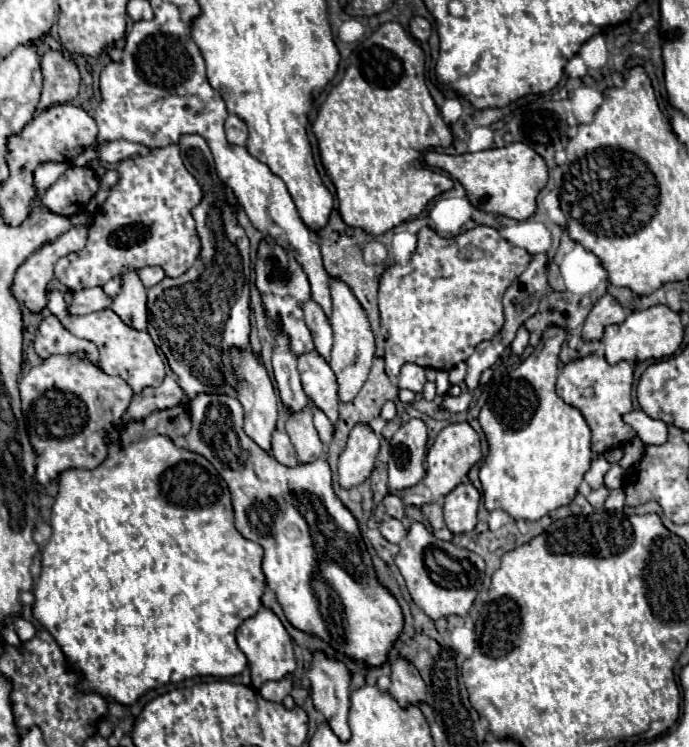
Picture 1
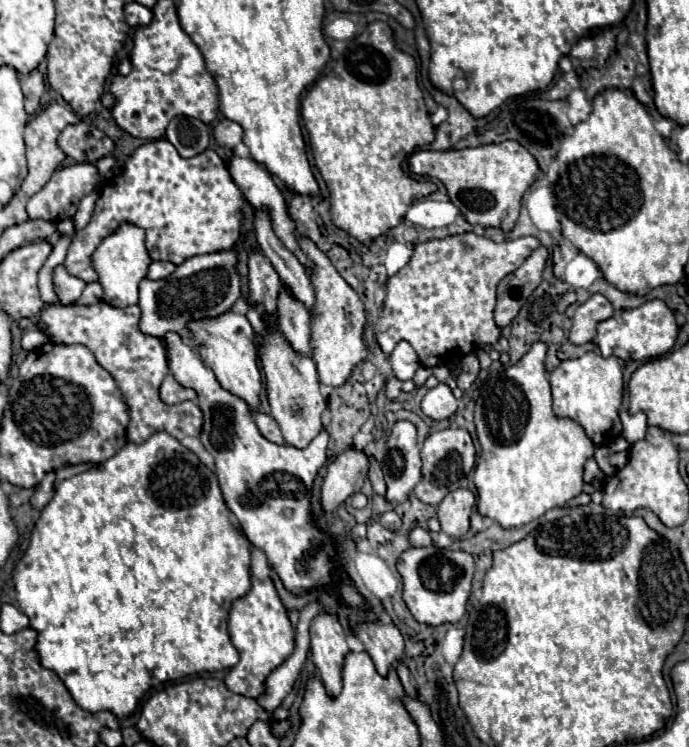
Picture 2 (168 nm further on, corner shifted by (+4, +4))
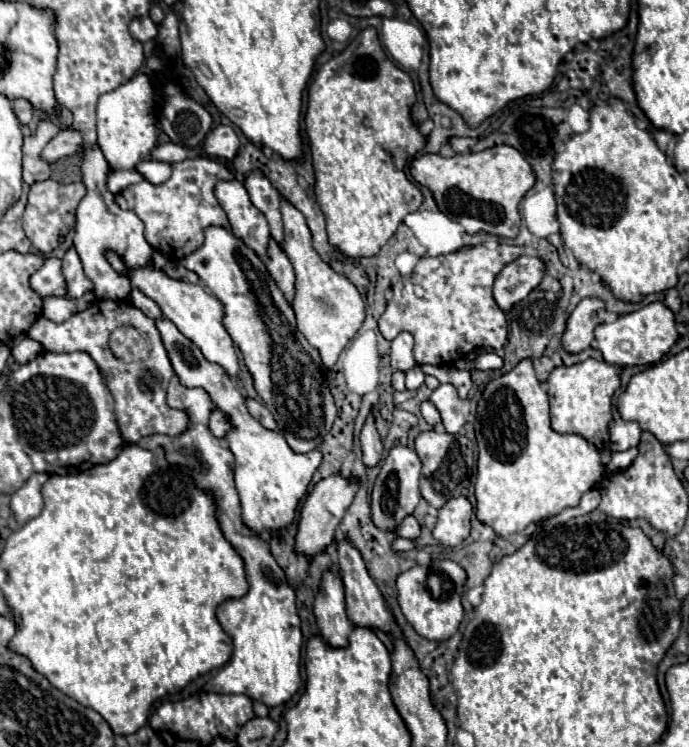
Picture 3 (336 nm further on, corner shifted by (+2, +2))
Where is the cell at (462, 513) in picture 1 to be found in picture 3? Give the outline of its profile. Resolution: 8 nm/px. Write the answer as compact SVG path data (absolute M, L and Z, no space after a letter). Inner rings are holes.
M465 496L451 498L445 506L439 508L437 526L433 528L433 538L443 546L461 544L471 531L473 506Z

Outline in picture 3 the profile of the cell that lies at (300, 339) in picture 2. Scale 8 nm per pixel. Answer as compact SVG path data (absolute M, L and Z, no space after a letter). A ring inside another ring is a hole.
M269 240L269 260L267 260L267 270L277 282L279 290L285 294L287 302L293 302L295 298L295 274L289 258L283 254L283 250L277 246L277 242Z

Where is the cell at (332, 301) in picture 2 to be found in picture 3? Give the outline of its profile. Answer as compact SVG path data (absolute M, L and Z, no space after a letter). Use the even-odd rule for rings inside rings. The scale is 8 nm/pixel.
M281 200L283 228L285 228L285 254L289 256L295 270L295 300L293 310L297 316L297 328L307 338L307 342L319 350L321 360L327 370L333 370L339 354L349 344L349 340L357 334L365 320L365 304L357 288L341 274L337 274L329 264L325 264L313 248L313 240L309 228L305 226L303 214L289 206L289 202Z

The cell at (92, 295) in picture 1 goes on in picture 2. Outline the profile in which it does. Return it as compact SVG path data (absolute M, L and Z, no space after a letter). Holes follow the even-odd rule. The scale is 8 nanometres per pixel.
M59 264L53 270L53 286L55 286L55 292L57 292L57 296L59 296L59 300L63 304L73 304L81 296L83 288L85 288L85 282L75 278L75 276L71 276L63 268L63 264Z

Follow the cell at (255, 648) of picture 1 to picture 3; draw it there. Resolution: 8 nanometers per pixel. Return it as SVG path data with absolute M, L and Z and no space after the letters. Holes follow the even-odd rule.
M173 376L167 388L167 404L171 408L187 412L191 416L191 428L179 436L153 434L141 438L139 446L147 450L163 446L169 462L189 468L197 486L215 496L223 536L243 558L249 580L249 592L245 596L227 600L217 608L217 620L233 640L233 656L205 684L205 690L213 690L217 694L245 694L257 702L263 702L269 708L279 706L297 692L301 682L299 660L303 636L299 614L295 608L295 592L293 588L289 588L285 572L277 566L275 558L269 552L269 546L259 540L259 536L253 534L241 520L241 506L233 484L233 454L207 428L207 420L213 410L209 394L205 394L205 390L201 388L185 388L179 384L179 378Z

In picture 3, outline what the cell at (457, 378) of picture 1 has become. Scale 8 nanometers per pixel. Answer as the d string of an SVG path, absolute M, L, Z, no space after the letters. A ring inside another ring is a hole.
M425 400L421 404L421 414L427 420L427 424L431 424L431 426L439 426L441 424L441 414L439 414L439 410L429 400Z

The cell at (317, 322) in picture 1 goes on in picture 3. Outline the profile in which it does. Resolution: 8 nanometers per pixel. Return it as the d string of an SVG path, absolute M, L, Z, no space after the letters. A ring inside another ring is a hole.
M253 172L245 178L245 188L249 192L249 198L253 206L263 212L263 216L269 222L269 230L273 240L283 248L283 222L281 222L281 196L277 190L273 190L271 182L261 174Z

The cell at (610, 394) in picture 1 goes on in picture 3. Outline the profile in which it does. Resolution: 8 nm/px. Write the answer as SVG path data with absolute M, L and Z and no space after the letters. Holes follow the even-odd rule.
M595 358L573 366L555 368L547 380L547 394L551 402L551 426L555 432L575 432L587 442L597 446L597 450L609 450L609 422L613 418L611 398L621 386L617 368Z

